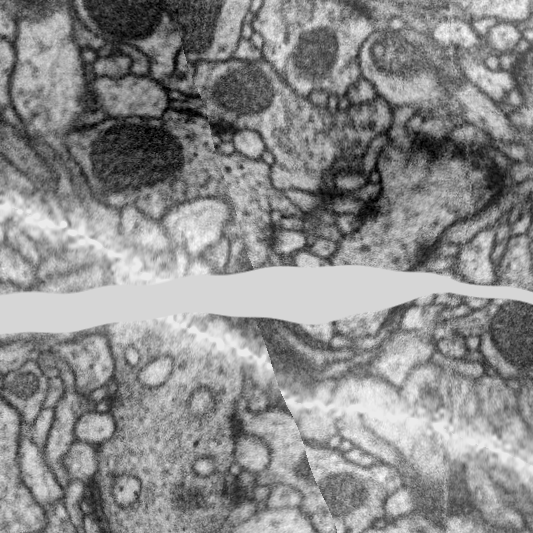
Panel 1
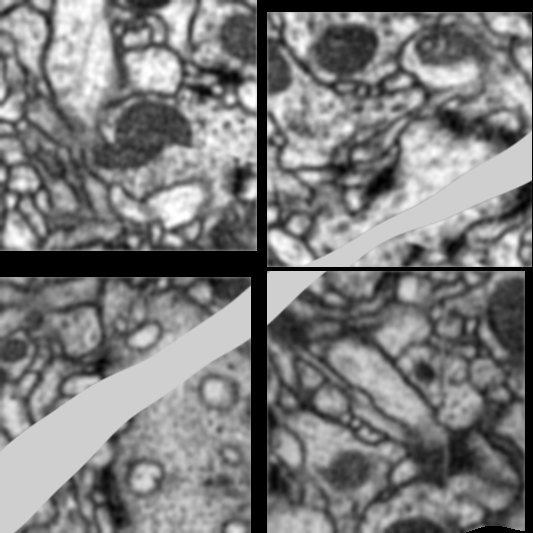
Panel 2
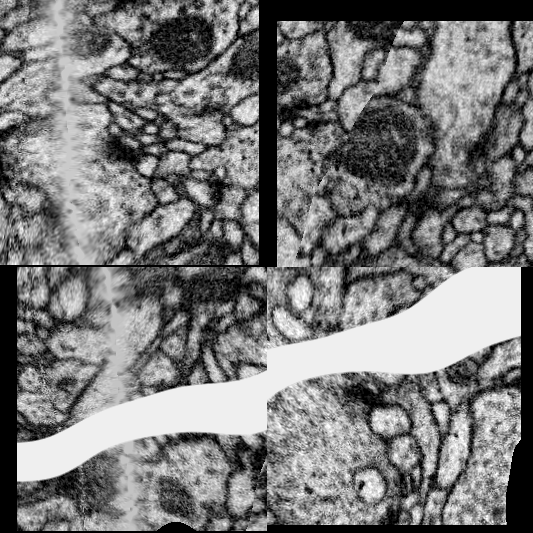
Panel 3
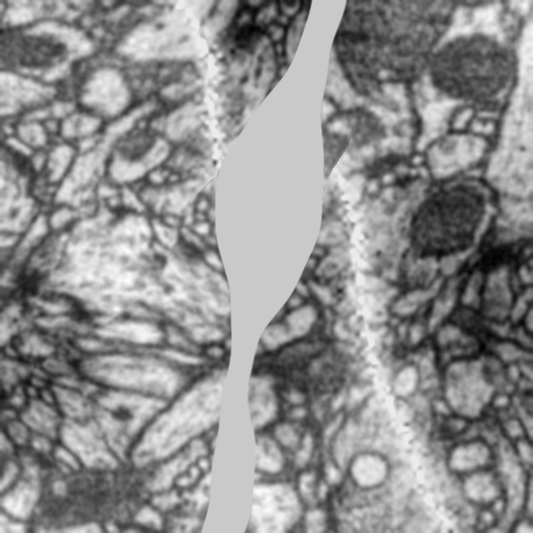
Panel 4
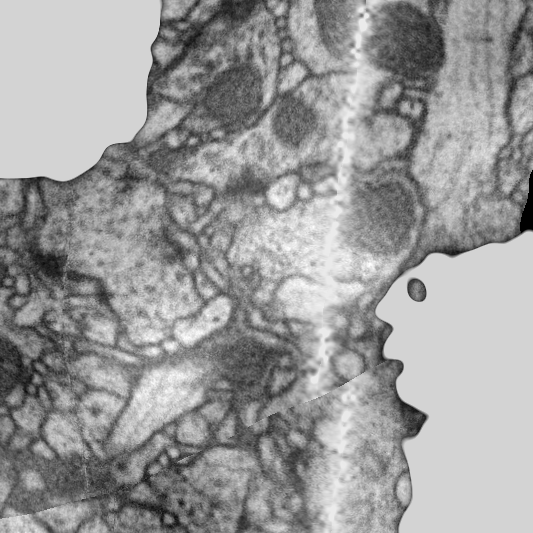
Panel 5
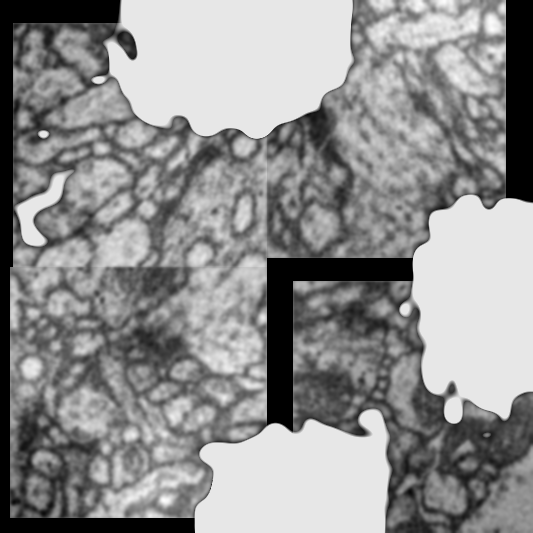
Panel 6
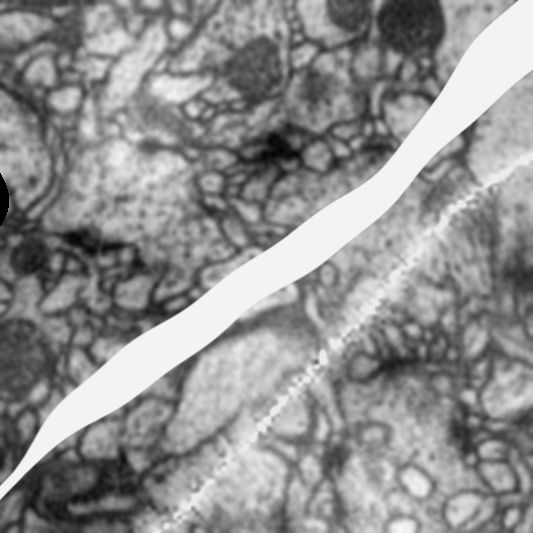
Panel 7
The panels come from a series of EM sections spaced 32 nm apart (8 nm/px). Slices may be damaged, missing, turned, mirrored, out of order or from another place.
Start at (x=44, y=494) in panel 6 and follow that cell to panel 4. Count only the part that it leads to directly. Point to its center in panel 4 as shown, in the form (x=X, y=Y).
(x=483, y=487)

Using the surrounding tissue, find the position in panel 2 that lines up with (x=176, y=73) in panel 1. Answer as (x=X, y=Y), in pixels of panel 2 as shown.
(x=191, y=42)

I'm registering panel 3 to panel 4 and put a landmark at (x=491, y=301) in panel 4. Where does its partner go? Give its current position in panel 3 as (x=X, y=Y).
(x=423, y=246)

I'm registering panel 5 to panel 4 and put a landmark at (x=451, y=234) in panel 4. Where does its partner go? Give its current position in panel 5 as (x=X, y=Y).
(x=384, y=234)

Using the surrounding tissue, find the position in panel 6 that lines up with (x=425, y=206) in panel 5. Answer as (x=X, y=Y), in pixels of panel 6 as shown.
(x=187, y=280)

